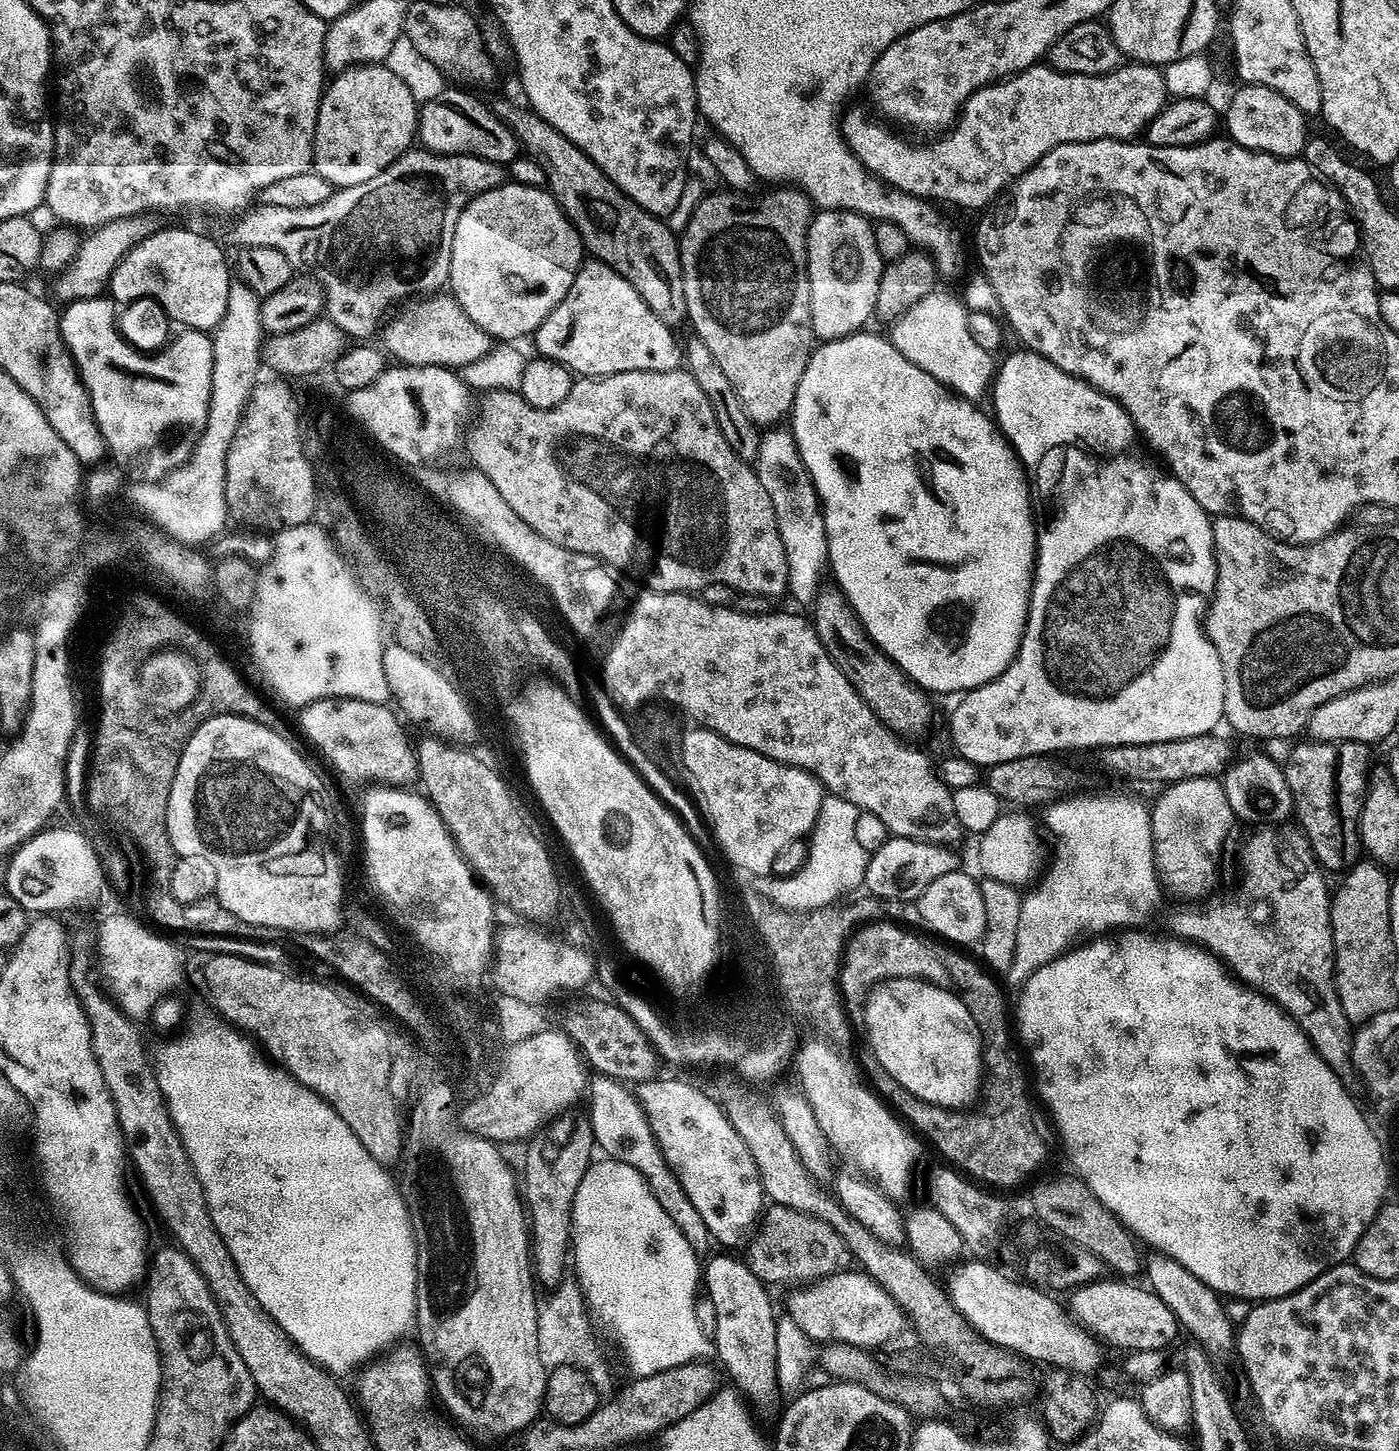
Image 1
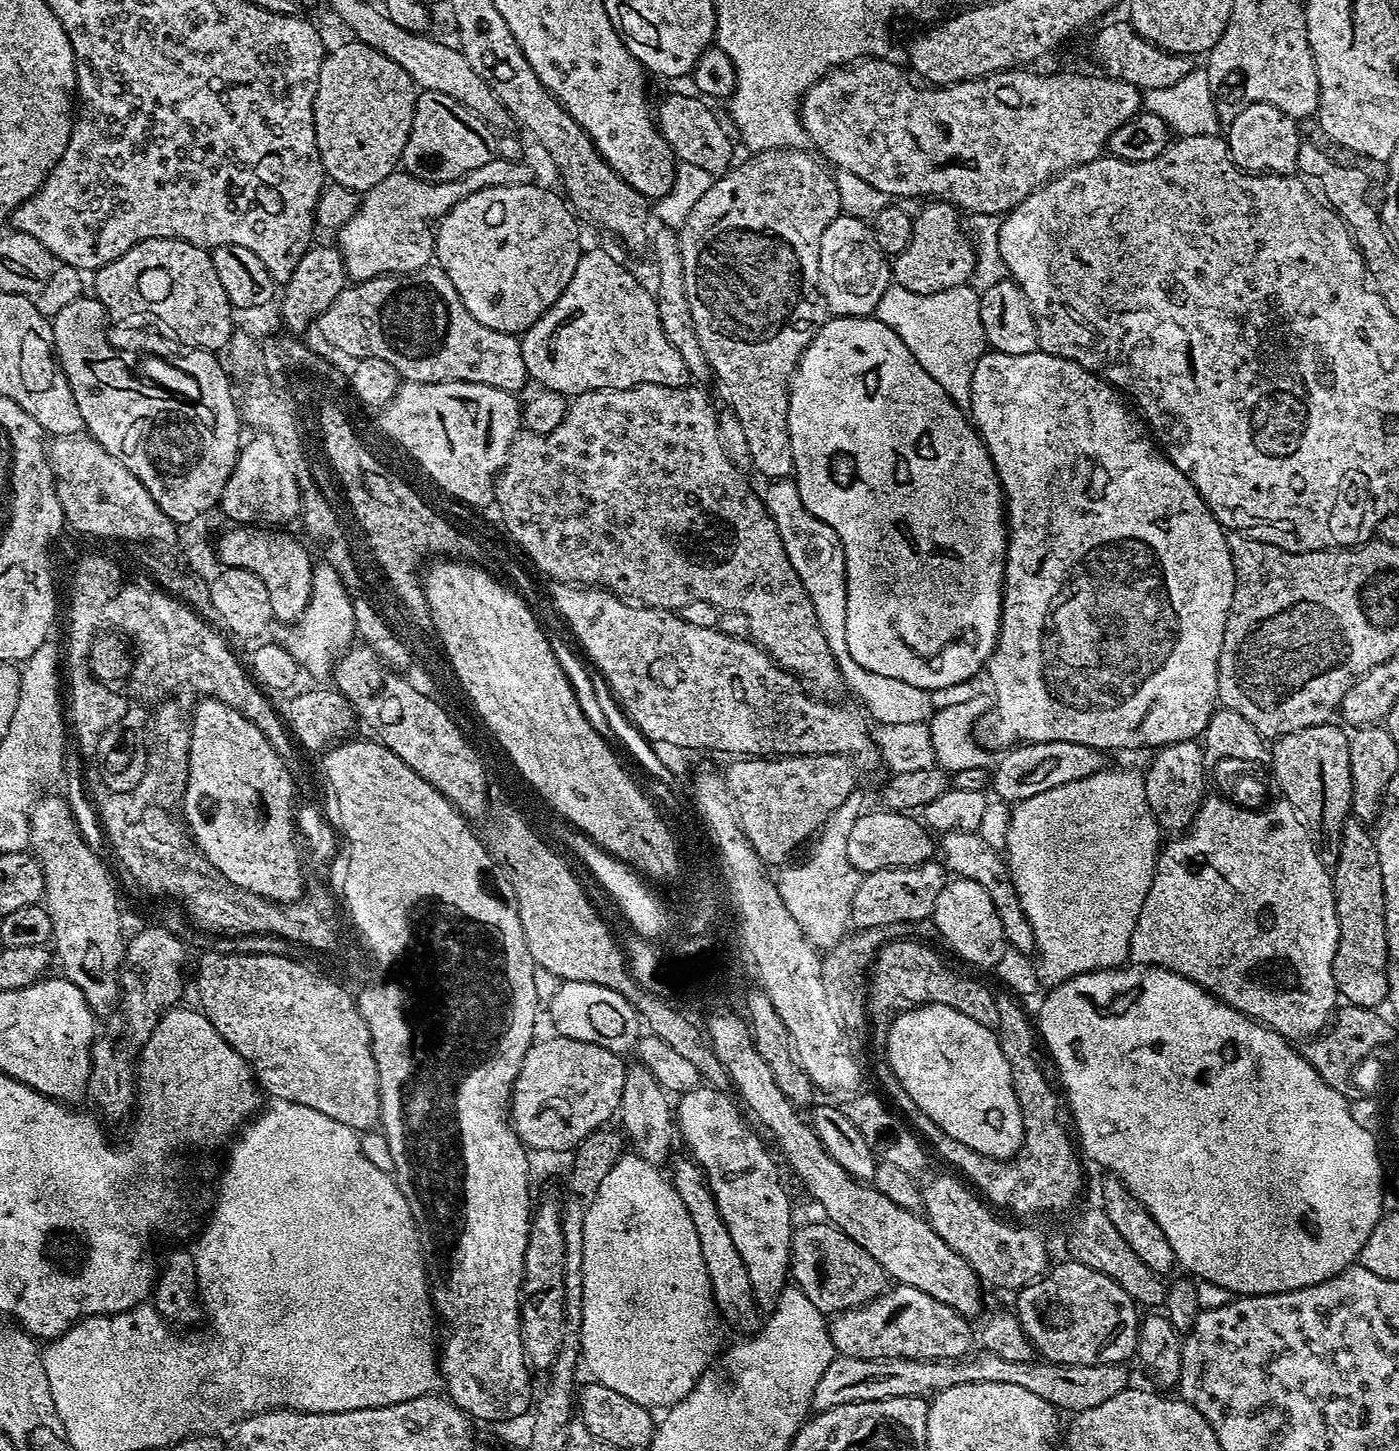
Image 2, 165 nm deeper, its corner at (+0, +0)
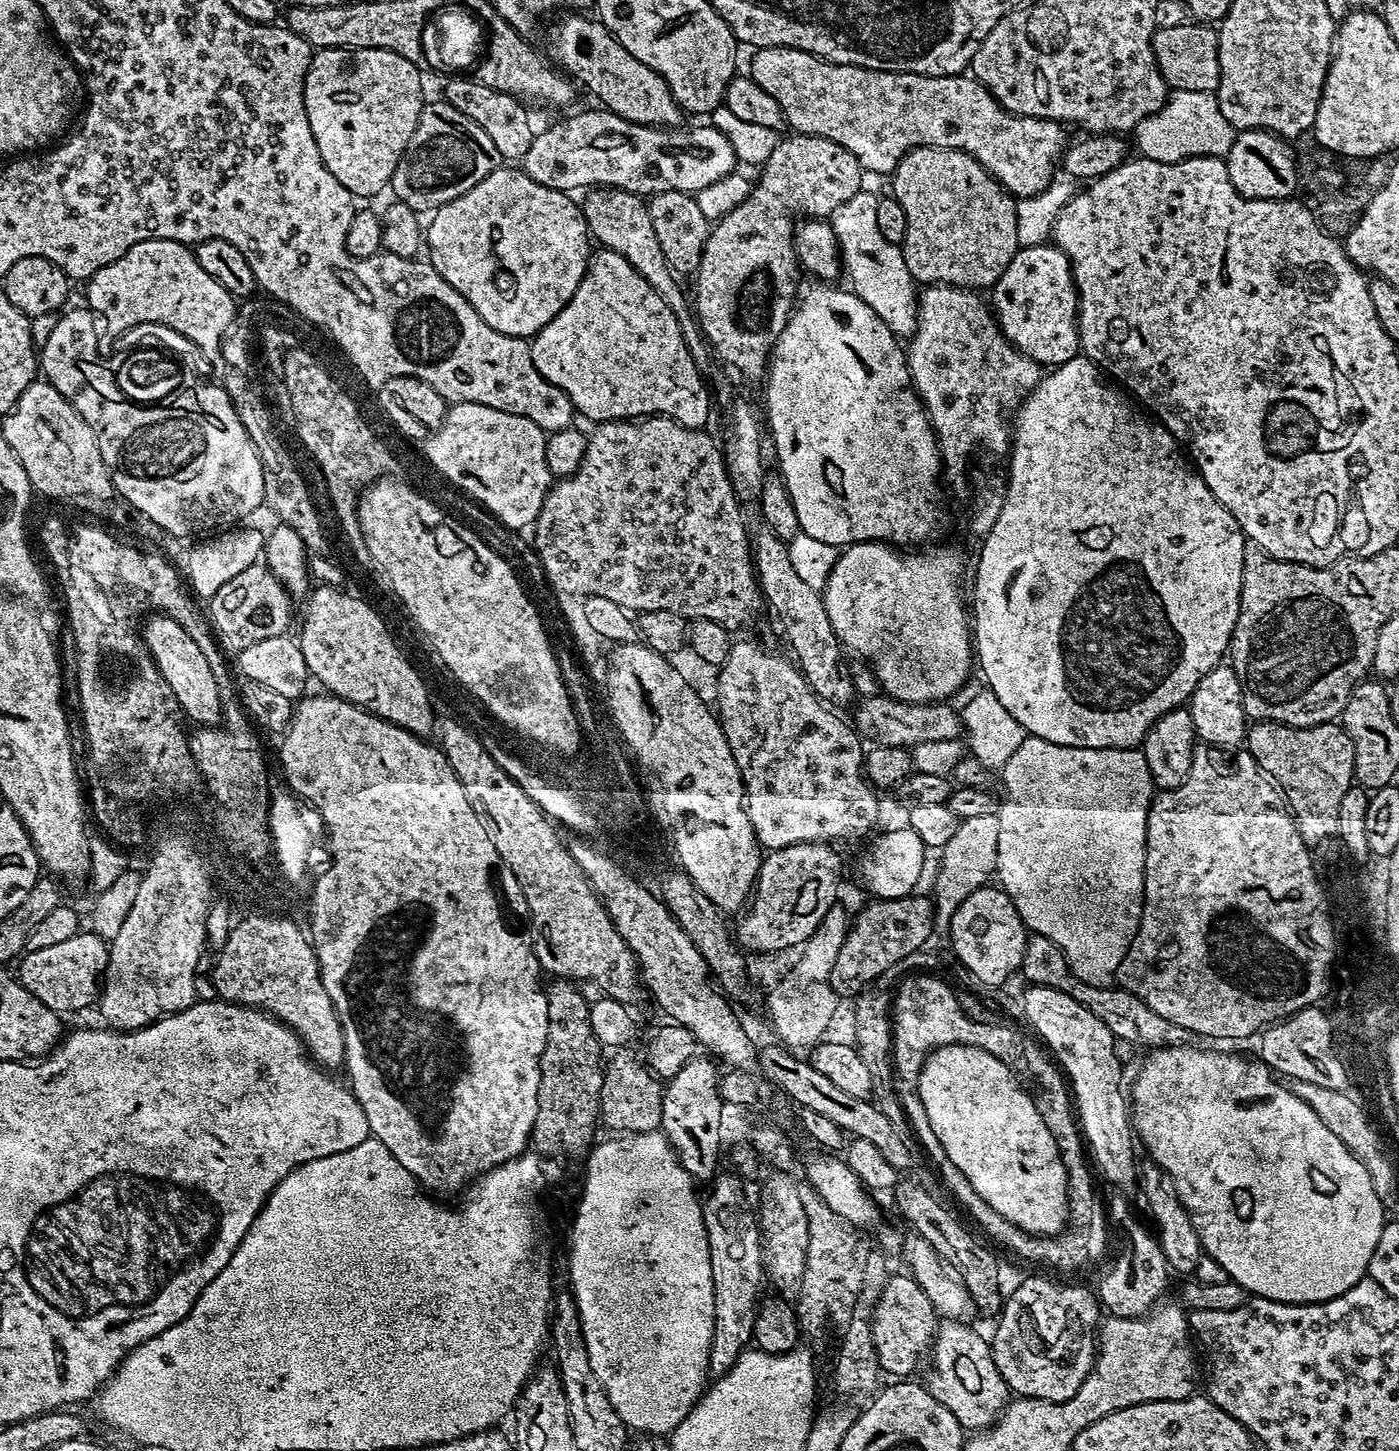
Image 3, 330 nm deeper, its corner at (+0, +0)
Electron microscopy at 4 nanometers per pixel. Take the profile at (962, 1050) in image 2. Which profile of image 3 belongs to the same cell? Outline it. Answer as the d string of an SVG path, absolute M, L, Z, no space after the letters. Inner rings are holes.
M951 1044L950 1046L937 1048L935 1052L928 1053L928 1057L924 1059L924 1065L920 1067L920 1076L916 1079L914 1085L917 1093L920 1095L922 1106L925 1107L926 1116L929 1119L931 1129L934 1130L935 1137L938 1138L938 1141L942 1142L942 1146L945 1147L954 1165L958 1166L966 1178L970 1180L970 1184L974 1186L974 1190L976 1190L998 1214L1002 1214L1002 1218L1008 1219L1024 1232L1029 1232L1035 1237L1054 1236L1065 1230L1070 1217L1067 1174L1062 1158L1060 1157L1058 1146L1054 1142L1050 1130L1046 1130L1046 1122L1042 1122L1042 1114L1038 1114L1035 1099L1030 1095L1030 1092L1027 1092L1027 1090L1016 1081L1016 1076L1017 1073L1009 1068L1007 1064L1003 1064L1001 1060L994 1058L994 1054L990 1054L978 1046Z

